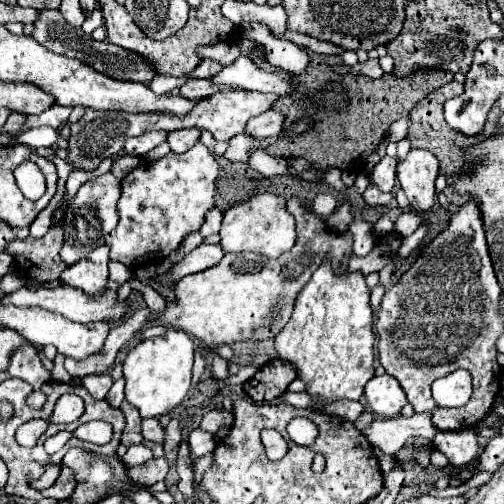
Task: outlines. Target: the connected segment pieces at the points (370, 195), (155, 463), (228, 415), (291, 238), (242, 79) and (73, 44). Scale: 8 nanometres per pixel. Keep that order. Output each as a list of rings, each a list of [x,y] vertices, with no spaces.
[[[368,176],[370,181],[370,186],[366,188],[366,192],[362,194],[362,198],[364,198],[364,202],[368,204],[368,206],[380,206],[380,204],[390,204],[392,202],[392,198],[394,198],[394,194],[390,194],[390,192],[382,192],[382,190],[378,190],[378,186],[372,182],[370,176]]]
[[[152,458],[152,460],[148,460],[142,466],[132,466],[132,468],[126,466],[128,482],[140,484],[140,486],[152,486],[158,480],[164,480],[166,472],[168,472],[166,458]]]
[[[210,410],[204,414],[202,422],[200,422],[200,428],[208,430],[210,434],[216,434],[220,428],[224,426],[230,426],[234,422],[234,414],[232,412],[226,412],[226,410]]]
[[[268,192],[254,194],[250,200],[234,204],[224,212],[220,238],[220,246],[224,248],[224,252],[256,252],[268,258],[278,258],[296,242],[294,216],[286,210],[284,198]]]
[[[240,56],[230,66],[224,66],[224,70],[220,74],[216,74],[212,78],[212,82],[240,86],[244,90],[256,90],[256,92],[274,92],[278,96],[290,94],[294,90],[292,86],[296,86],[286,72],[268,74],[268,72],[256,68],[248,56]]]
[[[42,10],[38,22],[34,24],[34,34],[32,38],[42,44],[44,48],[68,56],[68,58],[76,58],[82,62],[88,62],[94,70],[110,76],[110,78],[118,78],[118,80],[132,80],[132,82],[142,82],[148,84],[154,78],[154,72],[148,64],[144,64],[144,58],[140,58],[138,54],[126,52],[124,48],[110,44],[110,42],[94,42],[90,36],[86,36],[82,32],[82,28],[72,28],[64,16],[58,10]]]

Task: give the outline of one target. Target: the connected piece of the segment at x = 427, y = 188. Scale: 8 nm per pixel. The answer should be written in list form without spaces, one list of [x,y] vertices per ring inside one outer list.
[[[412,148],[404,160],[398,160],[396,178],[414,212],[428,212],[434,206],[438,160],[422,148]]]

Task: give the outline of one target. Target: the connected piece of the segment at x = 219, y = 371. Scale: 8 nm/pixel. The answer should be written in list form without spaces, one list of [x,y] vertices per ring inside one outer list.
[[[212,348],[214,352],[214,358],[212,358],[212,372],[214,372],[214,378],[218,380],[224,380],[228,376],[228,362],[224,358],[220,358],[217,348]]]

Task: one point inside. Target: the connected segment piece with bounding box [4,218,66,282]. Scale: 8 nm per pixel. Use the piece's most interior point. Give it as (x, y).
(41, 255)

